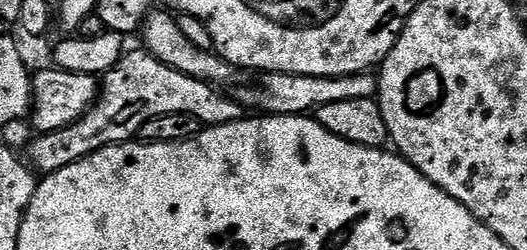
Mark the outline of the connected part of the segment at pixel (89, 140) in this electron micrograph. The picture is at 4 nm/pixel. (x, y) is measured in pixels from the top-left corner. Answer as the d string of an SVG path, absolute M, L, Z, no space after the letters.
M137 50L129 51L118 61L115 68L105 72L100 86L100 95L96 97L95 104L88 109L87 114L78 122L66 126L57 132L45 132L37 135L36 141L32 144L32 160L30 164L37 173L47 174L57 172L98 150L102 150L111 144L126 144L135 141L139 137L142 126L150 122L150 118L162 118L162 114L190 114L198 118L201 125L213 128L229 124L235 120L243 120L246 116L246 109L239 99L223 96L219 87L202 82L198 78L190 78L154 58L149 52Z

